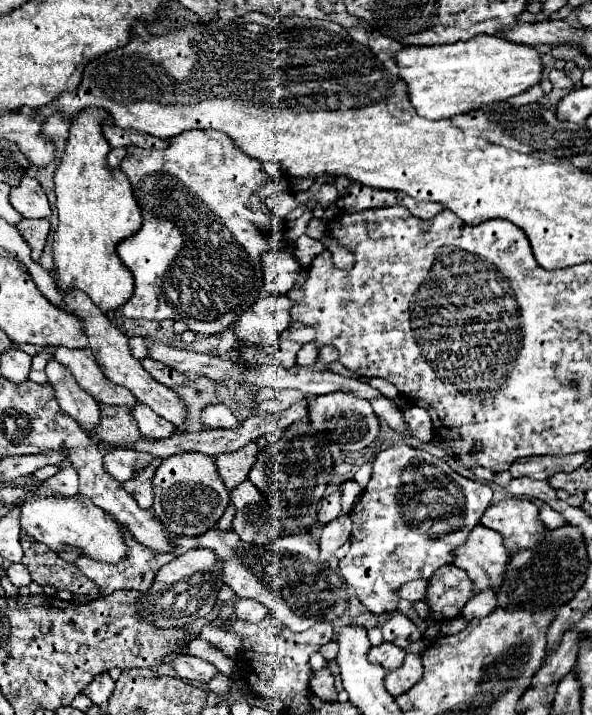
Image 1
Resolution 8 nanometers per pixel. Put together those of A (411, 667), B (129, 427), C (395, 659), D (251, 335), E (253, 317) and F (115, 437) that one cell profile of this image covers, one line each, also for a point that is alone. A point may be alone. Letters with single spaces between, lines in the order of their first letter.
A
B F
C
D E

